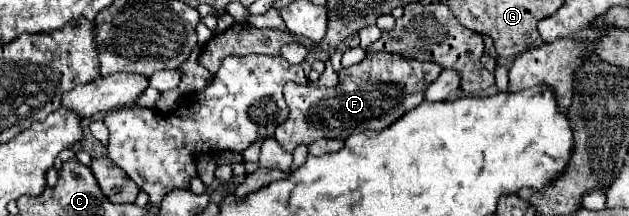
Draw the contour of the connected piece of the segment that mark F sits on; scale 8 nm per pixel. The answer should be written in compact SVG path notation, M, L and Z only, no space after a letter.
M368 52L360 64L338 72L340 84L336 88L300 86L288 82L284 86L284 98L288 102L290 116L276 128L274 138L284 150L294 152L296 146L308 146L320 138L346 140L350 134L364 130L380 132L424 100L424 68L426 64L418 64L414 60L400 60L400 56L388 56L384 52Z

